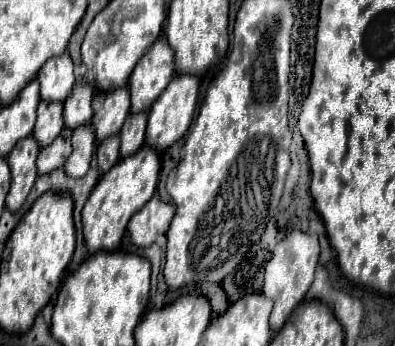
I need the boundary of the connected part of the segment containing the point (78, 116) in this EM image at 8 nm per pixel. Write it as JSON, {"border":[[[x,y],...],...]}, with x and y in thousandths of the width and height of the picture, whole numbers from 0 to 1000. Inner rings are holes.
{"border":[[[220,237],[190,243],[185,266],[159,295],[159,347],[165,347],[170,370],[190,376],[190,370],[230,353],[230,341],[235,341],[230,289],[235,289],[235,254],[220,249]]]}

